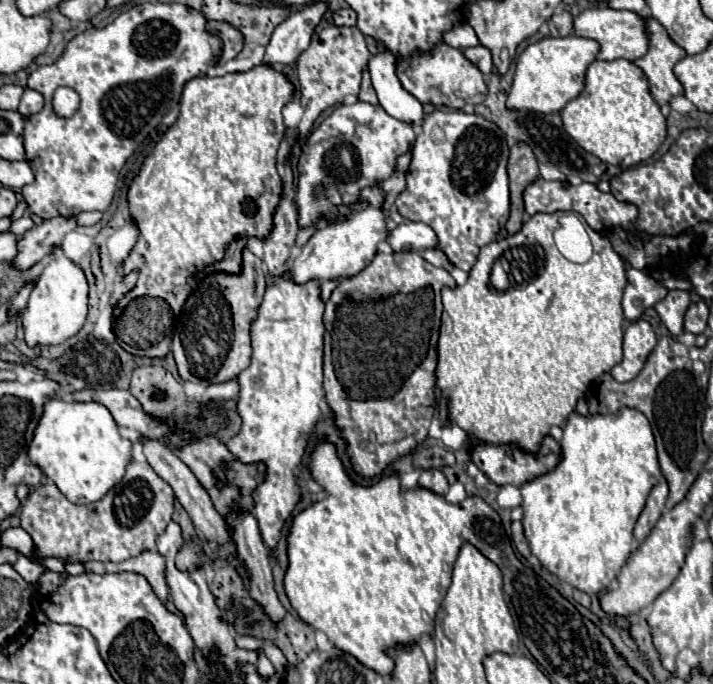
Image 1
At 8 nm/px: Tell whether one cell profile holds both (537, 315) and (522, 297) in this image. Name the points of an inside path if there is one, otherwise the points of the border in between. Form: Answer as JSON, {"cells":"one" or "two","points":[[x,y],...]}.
{"cells":"one","points":[[529,306]]}

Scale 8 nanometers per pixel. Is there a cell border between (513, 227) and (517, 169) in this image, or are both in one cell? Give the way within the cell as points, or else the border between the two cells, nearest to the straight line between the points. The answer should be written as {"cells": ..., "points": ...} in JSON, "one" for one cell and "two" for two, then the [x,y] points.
{"cells":"one","points":[[516,198]]}

